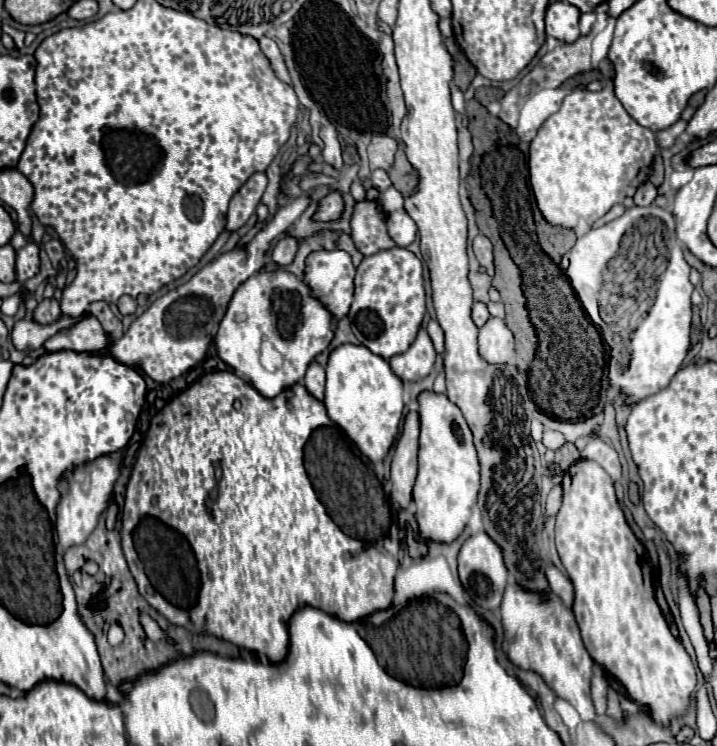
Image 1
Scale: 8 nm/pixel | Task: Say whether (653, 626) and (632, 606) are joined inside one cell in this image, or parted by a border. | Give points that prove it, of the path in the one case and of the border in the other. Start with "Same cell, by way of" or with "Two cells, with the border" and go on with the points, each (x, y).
Same cell, by way of (640, 614)

